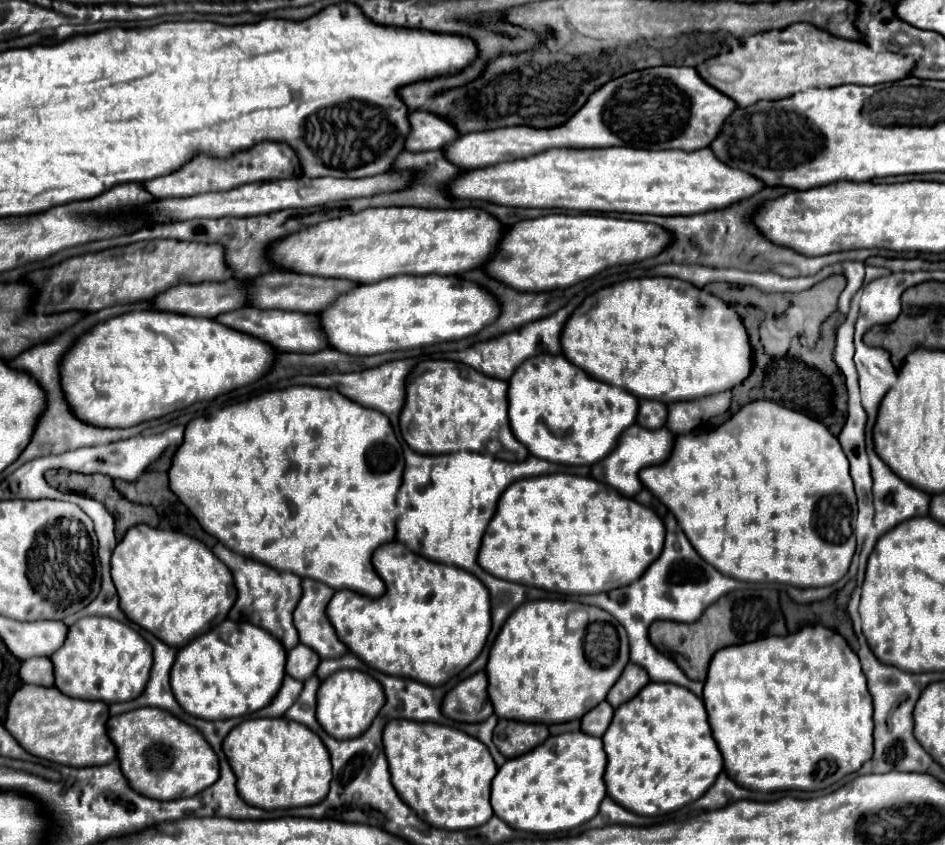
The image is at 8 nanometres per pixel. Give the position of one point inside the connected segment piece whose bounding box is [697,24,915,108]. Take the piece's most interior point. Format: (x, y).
(774, 65)

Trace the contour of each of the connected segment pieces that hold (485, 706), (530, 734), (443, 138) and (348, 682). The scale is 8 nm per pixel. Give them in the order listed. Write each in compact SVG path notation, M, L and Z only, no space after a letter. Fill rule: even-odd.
M477 672L447 692L443 714L457 722L483 722L493 714L487 696L487 674Z
M499 720L493 730L493 742L505 758L521 756L539 746L549 736L545 724L527 724L519 720Z
M409 112L411 134L407 136L405 150L423 152L423 150L441 150L447 144L455 142L459 134L447 120L439 120L439 116L431 116L431 112Z
M337 670L321 682L321 688L317 692L317 720L325 728L325 732L339 740L355 738L371 726L371 722L383 708L383 700L383 690L371 674L361 670Z

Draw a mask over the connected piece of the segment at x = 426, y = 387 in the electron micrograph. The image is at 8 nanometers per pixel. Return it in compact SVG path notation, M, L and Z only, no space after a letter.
M423 360L407 378L407 402L399 416L401 436L411 450L419 454L441 454L441 452L487 452L499 460L525 460L527 448L515 440L507 424L507 382L489 378L471 366L451 360Z

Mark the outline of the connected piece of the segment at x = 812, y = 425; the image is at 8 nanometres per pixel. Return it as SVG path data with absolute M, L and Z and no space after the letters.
M769 400L751 402L713 432L697 434L697 436L679 434L675 438L675 446L673 446L669 460L659 466L643 468L643 472L639 472L639 478L643 486L655 492L655 496L675 514L681 530L685 532L693 548L699 552L699 556L707 560L713 568L717 568L719 572L731 578L737 578L743 582L775 582L775 584L787 584L787 586L797 586L797 588L817 588L817 586L831 586L839 582L851 566L851 560L855 554L855 532L851 530L849 522L851 522L851 504L857 504L857 498L855 498L853 480L849 476L849 460L839 440L829 432L829 428L825 424L819 424L819 420L813 420L805 414L783 408Z

